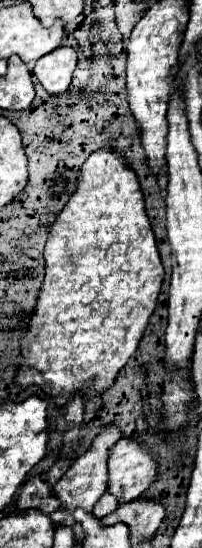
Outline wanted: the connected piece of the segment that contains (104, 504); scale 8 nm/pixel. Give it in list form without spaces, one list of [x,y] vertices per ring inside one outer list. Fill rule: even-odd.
[[[105,491],[103,495],[101,495],[101,499],[97,501],[97,505],[93,507],[93,515],[95,517],[105,517],[105,515],[109,515],[111,513],[111,501],[115,501],[115,497],[109,493],[109,491]]]

